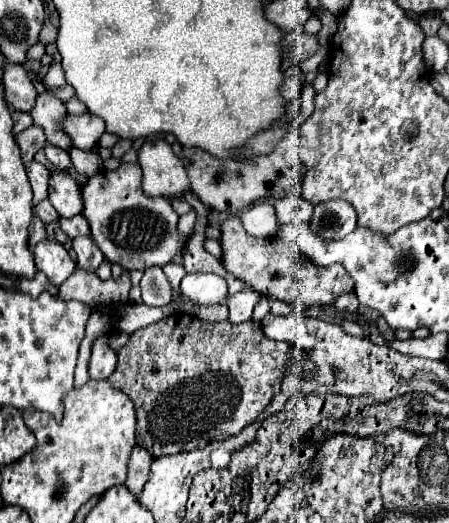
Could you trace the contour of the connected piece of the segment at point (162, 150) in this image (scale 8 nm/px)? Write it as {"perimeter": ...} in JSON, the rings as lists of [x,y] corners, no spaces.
{"perimeter":[[[164,140],[146,142],[138,150],[138,164],[144,174],[142,188],[148,196],[174,198],[190,188],[184,166]]]}

